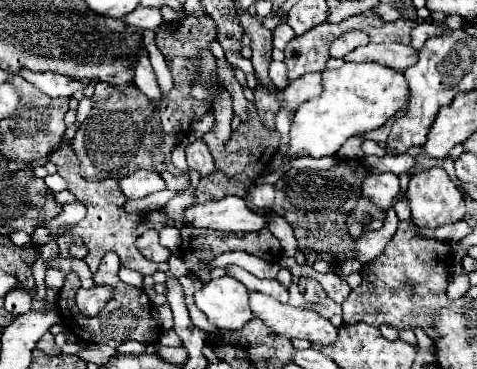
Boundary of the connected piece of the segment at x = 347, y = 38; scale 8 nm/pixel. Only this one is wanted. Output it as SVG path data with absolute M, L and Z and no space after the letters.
M351 30L351 32L341 34L341 36L331 44L329 54L331 54L331 58L345 58L345 54L349 54L351 50L355 50L357 46L363 46L363 44L367 44L367 42L369 42L367 34L363 34L363 32L359 32L359 30Z

